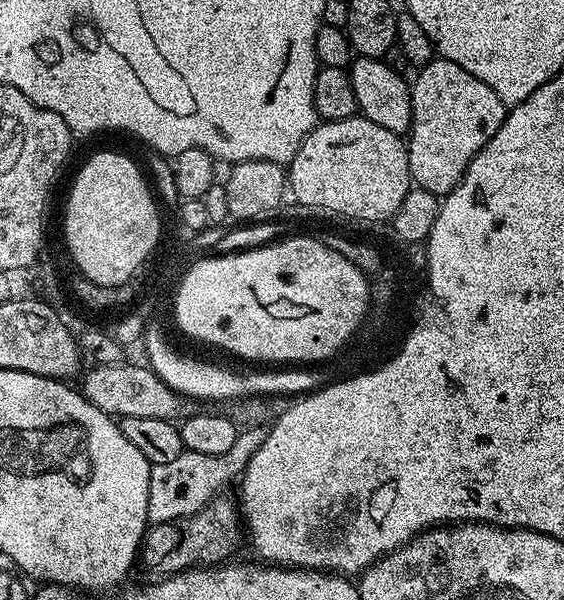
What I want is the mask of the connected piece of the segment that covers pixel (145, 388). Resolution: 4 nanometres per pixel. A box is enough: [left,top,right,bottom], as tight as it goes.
[80,363,195,422]

